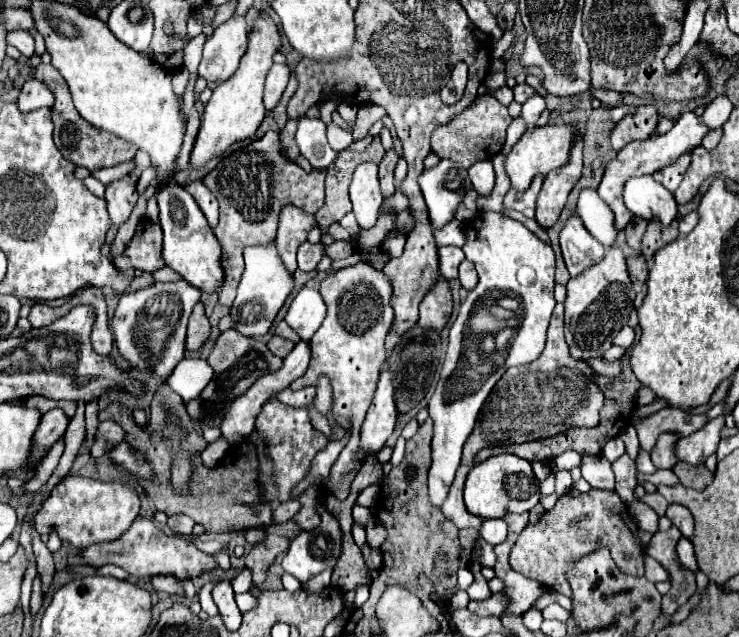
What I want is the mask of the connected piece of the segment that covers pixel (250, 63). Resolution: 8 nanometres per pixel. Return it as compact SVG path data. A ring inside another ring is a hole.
M260 13L254 21L252 31L248 33L248 51L240 59L238 71L228 81L224 81L220 87L216 87L212 99L206 103L200 133L196 137L196 145L190 155L190 163L194 167L206 165L212 157L220 155L234 141L248 139L256 133L256 129L260 127L264 119L264 103L262 103L264 79L266 79L268 69L272 67L274 53L280 51L280 45L282 45L282 39L280 39L276 23L270 19L270 15Z

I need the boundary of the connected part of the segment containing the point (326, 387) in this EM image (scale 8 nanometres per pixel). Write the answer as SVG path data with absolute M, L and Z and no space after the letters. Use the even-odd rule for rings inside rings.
M326 377L318 379L318 385L316 385L316 407L320 413L328 413L330 407L332 407L332 389L330 389L330 381Z

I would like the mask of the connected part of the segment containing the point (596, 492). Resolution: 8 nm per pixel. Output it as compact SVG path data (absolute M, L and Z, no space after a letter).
M592 488L586 493L578 493L576 489L570 489L540 517L538 523L528 525L520 533L510 555L510 565L524 577L536 579L548 589L570 597L570 587L564 577L566 569L572 567L568 565L568 559L578 559L598 547L608 547L612 559L624 573L634 577L644 575L644 547L636 523L630 519L628 505L612 491Z

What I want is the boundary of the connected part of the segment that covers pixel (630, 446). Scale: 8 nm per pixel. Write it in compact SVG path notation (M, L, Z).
M629 425L620 437L626 443L626 453L632 455L632 459L636 459L636 453L638 453L638 436L634 426Z

